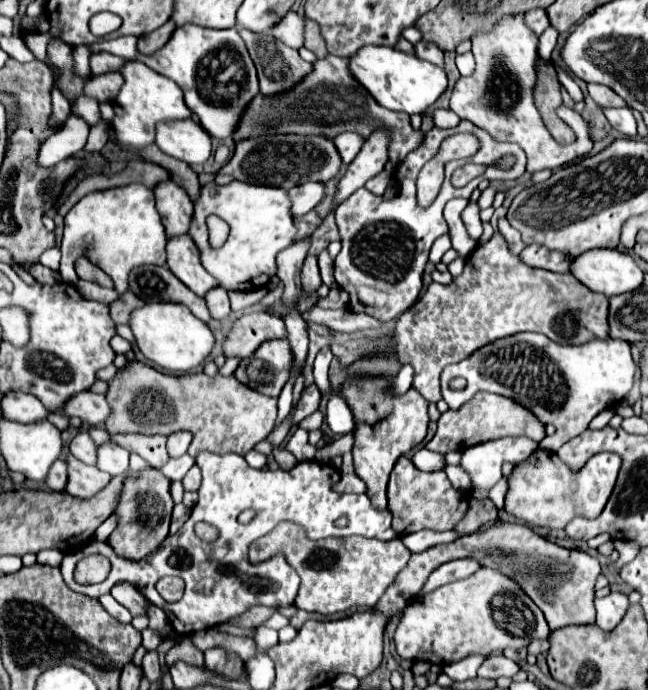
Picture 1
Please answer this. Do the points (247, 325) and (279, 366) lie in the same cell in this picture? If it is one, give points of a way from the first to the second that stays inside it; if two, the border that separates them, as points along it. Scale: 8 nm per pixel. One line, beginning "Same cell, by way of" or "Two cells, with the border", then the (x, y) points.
Two cells, with the border (241, 359), (249, 358), (252, 354), (255, 354), (256, 350), (259, 350), (259, 347), (264, 342), (274, 341), (275, 339), (287, 339)

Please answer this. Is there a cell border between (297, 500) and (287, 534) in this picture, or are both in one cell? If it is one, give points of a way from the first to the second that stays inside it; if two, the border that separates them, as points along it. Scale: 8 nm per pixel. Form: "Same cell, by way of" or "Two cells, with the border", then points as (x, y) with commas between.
Two cells, with the border (260, 537), (271, 534), (277, 528), (277, 525), (281, 524), (281, 521), (286, 521), (301, 526), (301, 529), (304, 529), (305, 537), (315, 539)

